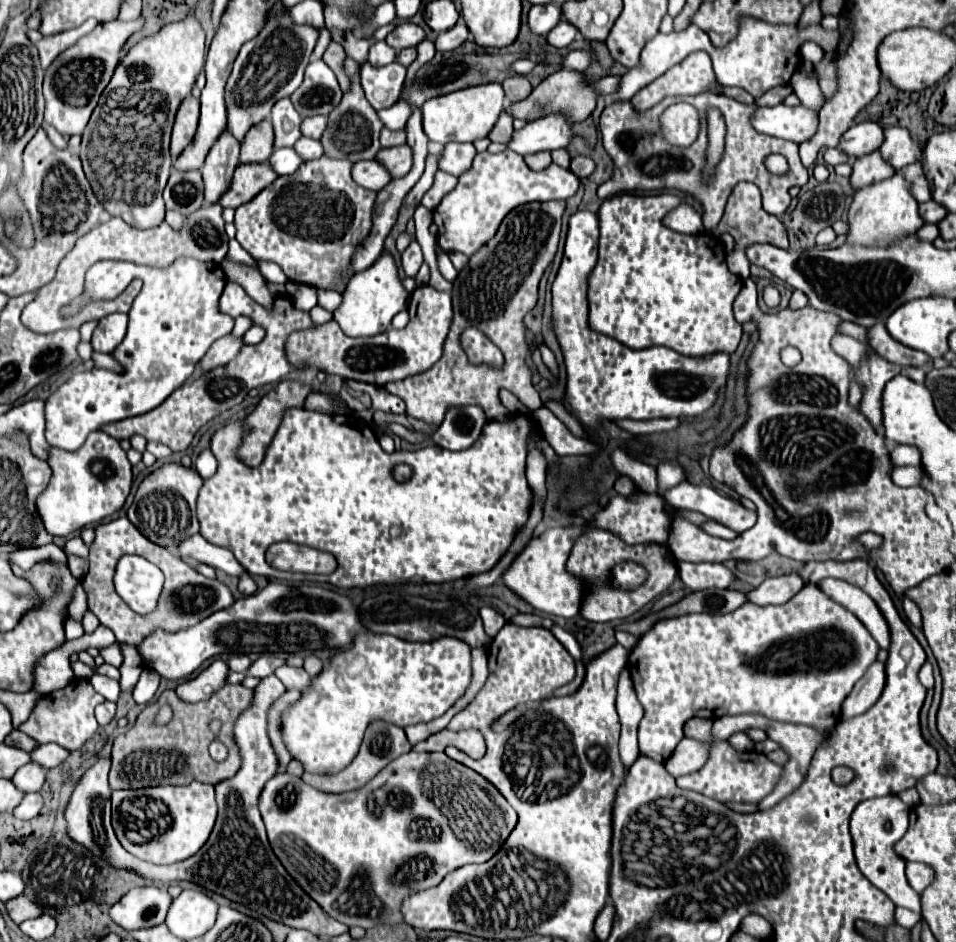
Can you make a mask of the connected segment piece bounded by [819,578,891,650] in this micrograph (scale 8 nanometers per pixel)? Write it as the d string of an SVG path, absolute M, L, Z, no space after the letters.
M835 578L821 580L819 588L829 598L833 598L841 606L845 606L849 612L853 612L865 624L865 628L871 632L871 636L877 640L877 644L883 650L889 650L889 646L891 646L889 624L881 616L881 610L877 608L877 604L863 590L855 588L853 584L843 582L843 580L835 580Z

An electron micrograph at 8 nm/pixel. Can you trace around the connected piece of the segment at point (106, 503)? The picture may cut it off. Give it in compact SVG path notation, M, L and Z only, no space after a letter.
M103 430L91 432L77 452L51 448L49 466L53 478L37 504L43 524L53 536L71 536L77 530L99 524L103 518L117 512L131 492L131 464L125 450Z

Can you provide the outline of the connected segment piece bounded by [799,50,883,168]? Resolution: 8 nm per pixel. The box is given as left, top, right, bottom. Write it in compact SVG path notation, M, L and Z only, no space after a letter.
M843 50L843 54L837 56L837 66L839 66L839 90L819 110L819 134L815 134L815 138L811 138L811 142L799 145L801 162L805 168L815 166L819 148L839 146L841 136L851 128L859 110L863 110L867 104L871 104L871 100L879 94L879 84L883 80L883 72L877 62L877 50Z

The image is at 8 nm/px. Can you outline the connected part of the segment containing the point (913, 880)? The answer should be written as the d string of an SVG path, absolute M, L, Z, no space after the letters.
M907 862L907 880L919 894L935 880L935 870L923 862Z

